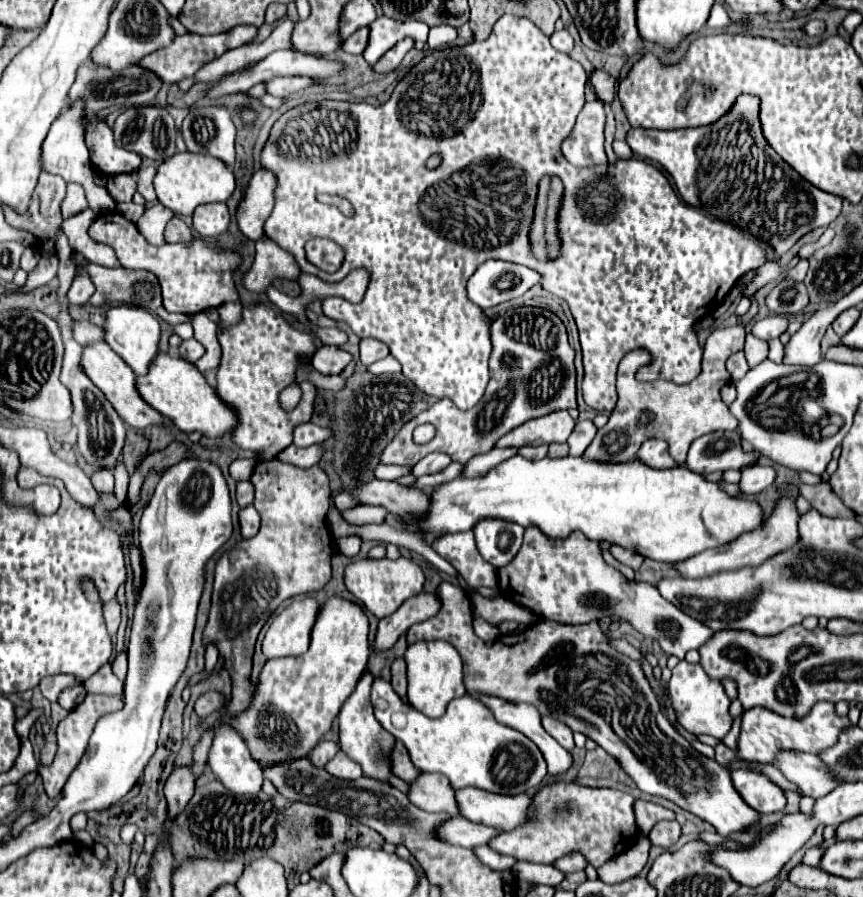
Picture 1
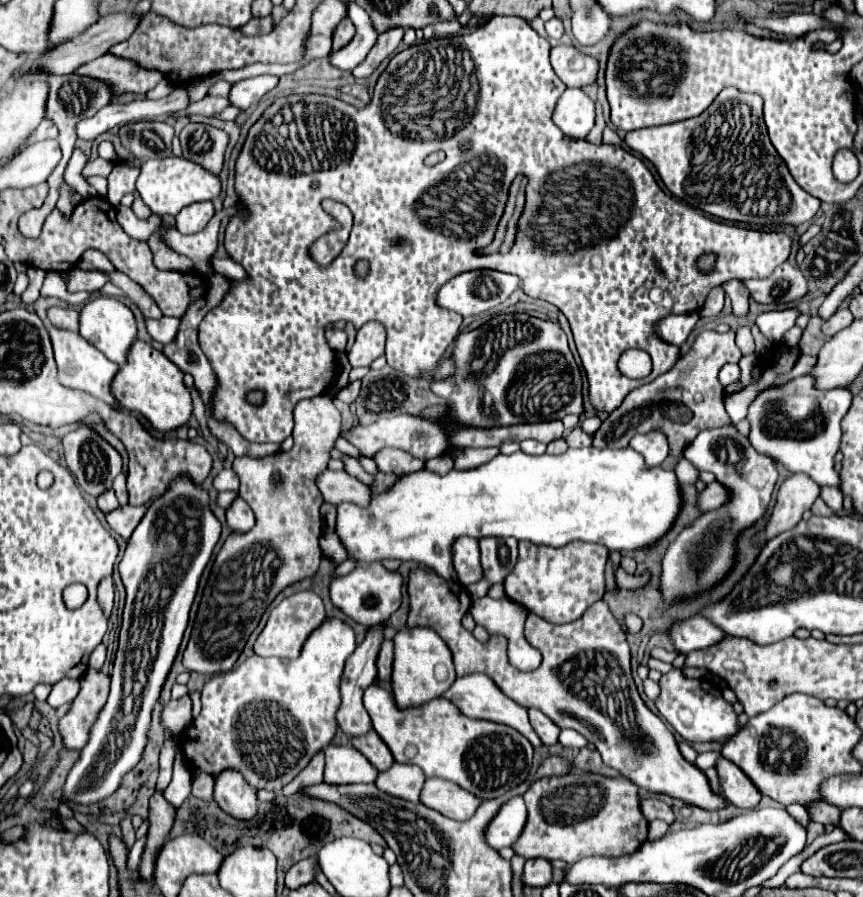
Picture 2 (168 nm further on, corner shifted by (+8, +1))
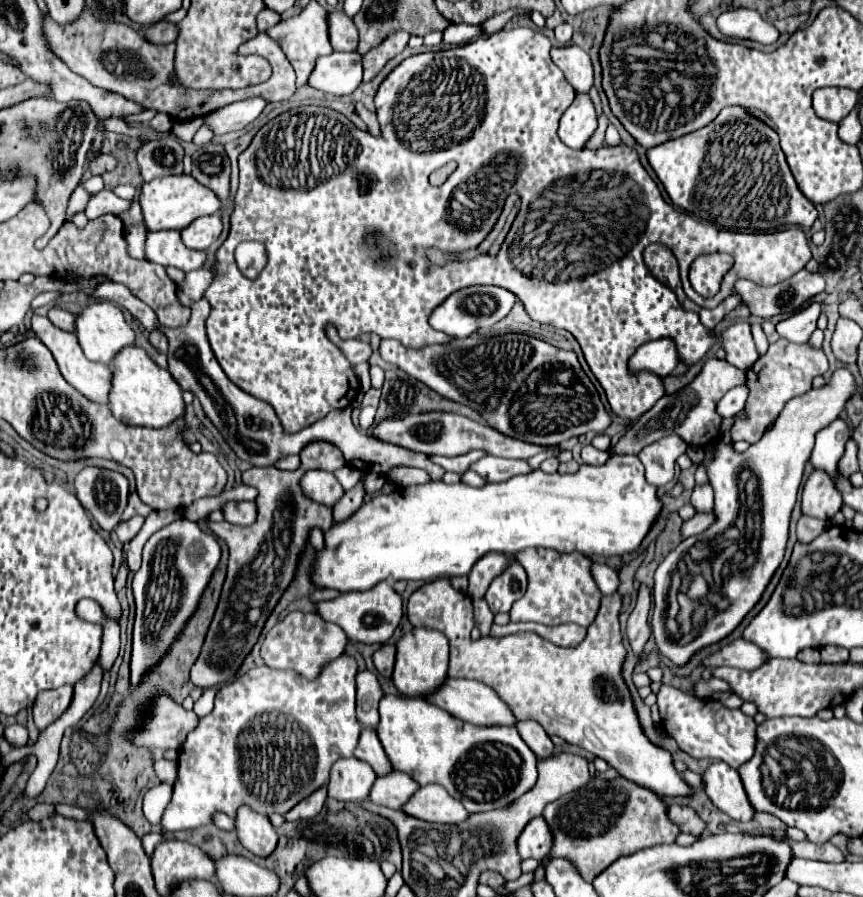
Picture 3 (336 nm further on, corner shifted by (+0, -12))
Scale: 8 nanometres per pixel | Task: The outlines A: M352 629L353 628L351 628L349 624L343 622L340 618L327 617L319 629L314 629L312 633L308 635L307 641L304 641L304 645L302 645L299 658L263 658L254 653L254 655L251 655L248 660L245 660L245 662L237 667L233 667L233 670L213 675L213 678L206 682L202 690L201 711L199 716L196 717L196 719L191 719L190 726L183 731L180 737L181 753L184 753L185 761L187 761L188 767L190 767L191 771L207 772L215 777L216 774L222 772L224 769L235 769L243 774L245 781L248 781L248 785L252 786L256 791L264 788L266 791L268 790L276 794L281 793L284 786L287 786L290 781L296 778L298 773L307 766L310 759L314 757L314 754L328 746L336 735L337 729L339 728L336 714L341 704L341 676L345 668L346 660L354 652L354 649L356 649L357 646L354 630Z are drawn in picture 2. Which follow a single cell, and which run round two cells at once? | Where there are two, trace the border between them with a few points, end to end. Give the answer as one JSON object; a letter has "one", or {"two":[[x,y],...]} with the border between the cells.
{"A":"one"}

